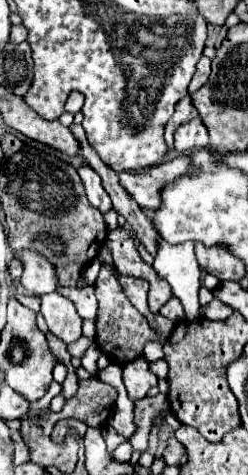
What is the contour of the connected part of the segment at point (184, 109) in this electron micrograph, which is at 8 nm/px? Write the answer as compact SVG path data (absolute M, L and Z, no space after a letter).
M189 97L181 99L181 101L177 103L177 107L175 107L173 117L171 117L171 119L167 121L167 125L165 125L165 143L167 143L167 149L169 149L169 151L175 149L175 147L173 147L173 135L175 135L177 127L181 127L181 123L187 123L189 119L195 119L195 117L197 117L197 111L193 109L191 99L189 99Z

